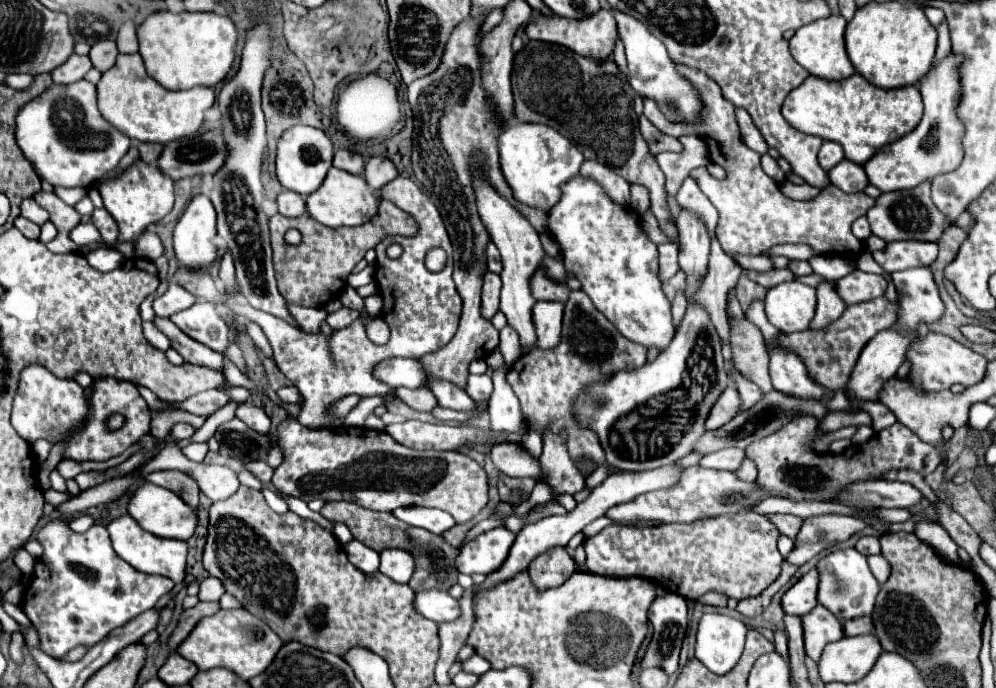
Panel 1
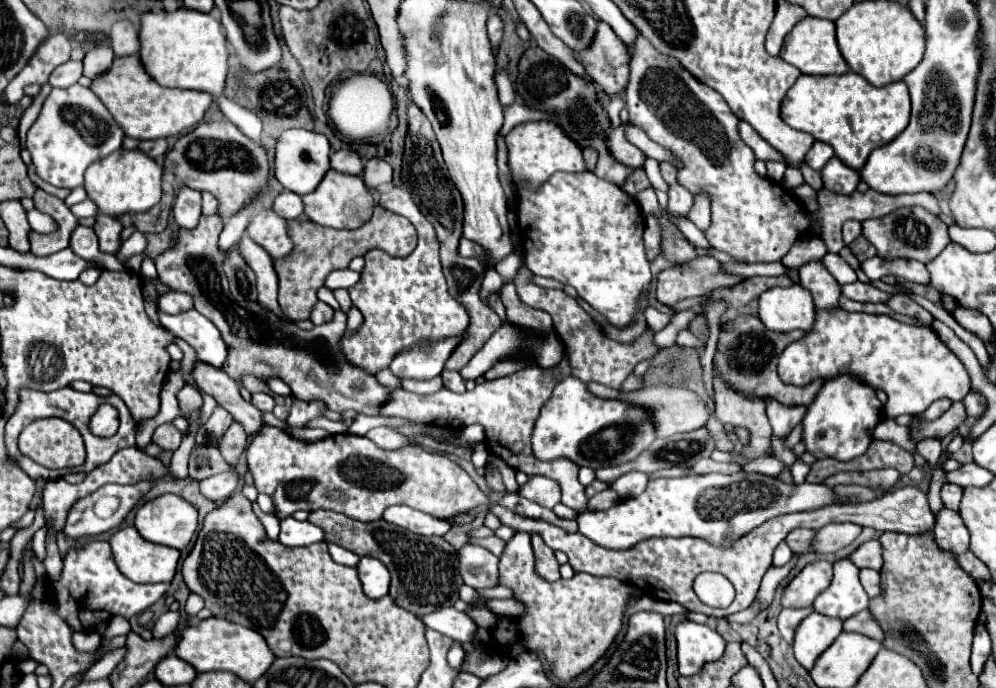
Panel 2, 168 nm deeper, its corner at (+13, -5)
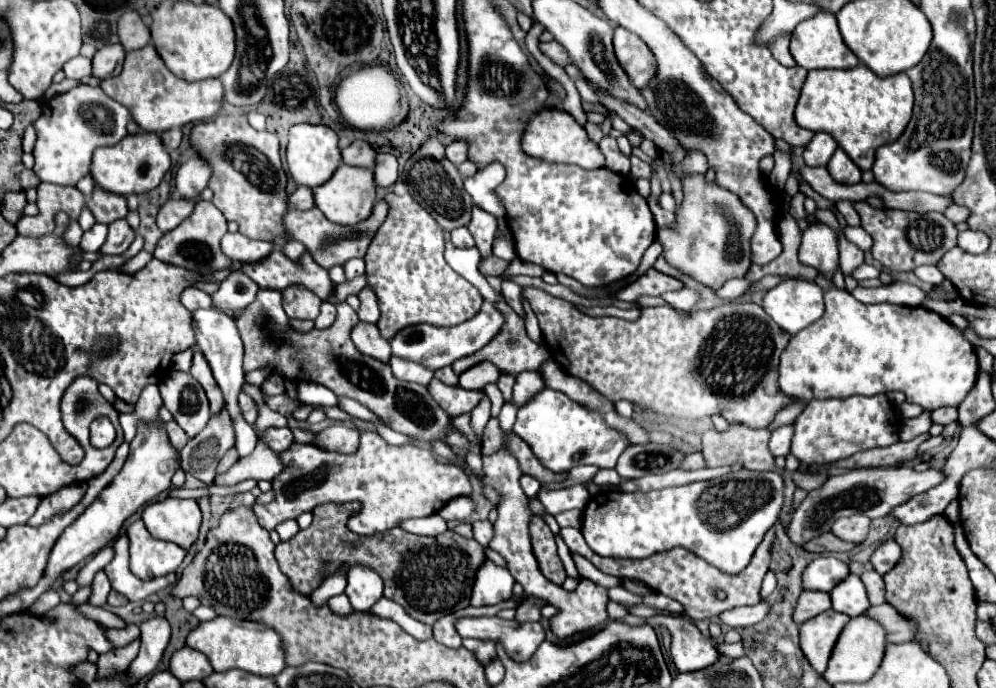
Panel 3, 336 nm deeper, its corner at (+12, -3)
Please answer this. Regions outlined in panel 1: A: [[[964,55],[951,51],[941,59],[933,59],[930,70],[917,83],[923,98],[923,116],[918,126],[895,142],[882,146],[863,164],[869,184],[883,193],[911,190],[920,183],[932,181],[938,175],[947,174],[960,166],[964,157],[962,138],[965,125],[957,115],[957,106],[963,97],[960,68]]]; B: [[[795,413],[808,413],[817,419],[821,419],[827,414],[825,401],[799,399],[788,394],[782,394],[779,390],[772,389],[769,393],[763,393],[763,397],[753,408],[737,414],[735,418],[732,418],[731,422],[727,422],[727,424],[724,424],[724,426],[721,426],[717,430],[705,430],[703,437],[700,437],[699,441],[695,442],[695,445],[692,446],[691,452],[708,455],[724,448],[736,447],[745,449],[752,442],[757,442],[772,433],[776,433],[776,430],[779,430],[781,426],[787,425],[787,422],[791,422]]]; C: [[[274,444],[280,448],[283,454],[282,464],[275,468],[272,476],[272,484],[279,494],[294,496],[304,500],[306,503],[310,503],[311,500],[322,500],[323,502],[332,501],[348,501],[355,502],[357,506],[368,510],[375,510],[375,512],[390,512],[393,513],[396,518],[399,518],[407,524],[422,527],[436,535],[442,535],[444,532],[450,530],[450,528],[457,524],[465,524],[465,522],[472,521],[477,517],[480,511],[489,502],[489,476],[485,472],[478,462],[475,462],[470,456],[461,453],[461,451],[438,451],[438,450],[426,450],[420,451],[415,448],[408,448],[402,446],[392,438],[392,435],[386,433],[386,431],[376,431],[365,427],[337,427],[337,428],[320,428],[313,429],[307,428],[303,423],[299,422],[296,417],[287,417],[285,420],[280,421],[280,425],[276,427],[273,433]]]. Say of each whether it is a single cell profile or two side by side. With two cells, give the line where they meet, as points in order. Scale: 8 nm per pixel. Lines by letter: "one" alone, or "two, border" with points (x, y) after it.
A: one
B: one
C: two, border (393, 512), (400, 506), (408, 505), (436, 507), (446, 511), (457, 523)

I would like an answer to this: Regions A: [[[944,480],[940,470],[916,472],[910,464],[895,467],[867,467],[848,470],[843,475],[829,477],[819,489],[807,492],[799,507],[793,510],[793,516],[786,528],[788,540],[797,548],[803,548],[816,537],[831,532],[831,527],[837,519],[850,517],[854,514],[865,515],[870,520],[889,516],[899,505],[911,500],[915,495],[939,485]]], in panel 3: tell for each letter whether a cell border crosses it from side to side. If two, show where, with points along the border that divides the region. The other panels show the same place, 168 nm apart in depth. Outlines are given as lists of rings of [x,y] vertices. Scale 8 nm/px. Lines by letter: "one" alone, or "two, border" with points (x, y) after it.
A: one

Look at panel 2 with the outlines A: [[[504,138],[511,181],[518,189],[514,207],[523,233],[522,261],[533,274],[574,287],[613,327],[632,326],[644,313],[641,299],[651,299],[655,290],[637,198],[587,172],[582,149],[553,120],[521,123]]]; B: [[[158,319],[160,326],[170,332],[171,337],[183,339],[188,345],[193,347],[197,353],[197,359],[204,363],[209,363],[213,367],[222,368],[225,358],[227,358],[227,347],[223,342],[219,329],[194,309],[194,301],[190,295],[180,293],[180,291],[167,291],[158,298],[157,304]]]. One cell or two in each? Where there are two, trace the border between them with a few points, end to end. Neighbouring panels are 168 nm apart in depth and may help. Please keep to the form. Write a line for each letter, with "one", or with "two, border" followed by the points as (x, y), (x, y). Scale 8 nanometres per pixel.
A: two, border (585, 170), (577, 172), (557, 171), (535, 191), (523, 188), (518, 189)
B: two, border (193, 309), (190, 308), (177, 314), (159, 313)

